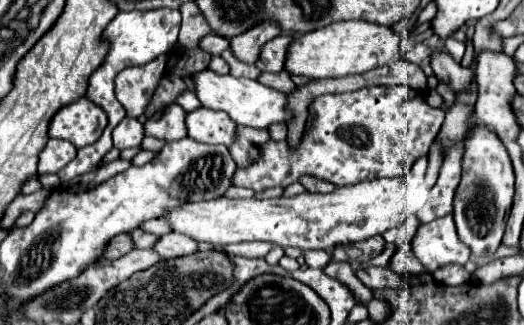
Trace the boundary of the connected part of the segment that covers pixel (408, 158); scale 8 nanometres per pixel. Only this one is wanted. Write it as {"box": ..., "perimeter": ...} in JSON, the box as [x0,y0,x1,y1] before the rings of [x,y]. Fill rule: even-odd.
{"box":[232,86,444,192],"perimeter":[[[378,86],[344,94],[326,94],[320,96],[310,110],[314,112],[314,128],[302,136],[298,150],[290,150],[288,142],[270,140],[256,162],[236,170],[232,180],[234,186],[252,188],[254,192],[274,186],[286,188],[306,172],[336,186],[404,176],[418,158],[428,154],[444,122],[442,108],[432,108],[424,96],[420,98],[406,86]]]}

